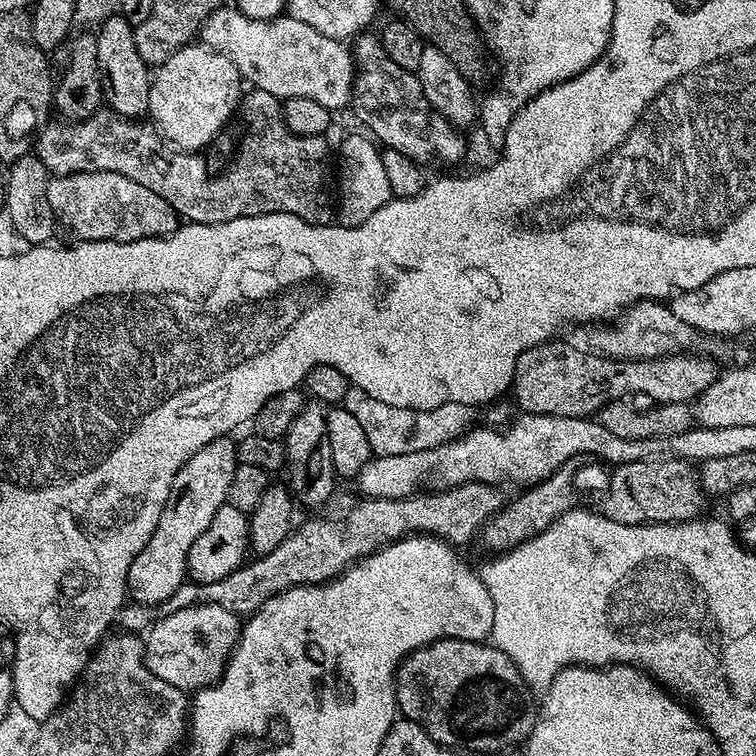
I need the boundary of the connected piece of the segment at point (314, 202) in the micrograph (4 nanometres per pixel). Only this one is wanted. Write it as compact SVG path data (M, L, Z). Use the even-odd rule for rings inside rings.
M252 88L243 93L242 99L238 105L238 112L244 115L244 141L240 144L240 157L232 164L229 172L224 172L221 176L208 177L208 164L203 160L203 155L193 154L185 151L164 152L166 149L166 141L159 131L151 123L135 124L132 120L127 120L124 116L119 116L116 112L107 112L101 110L94 113L88 120L78 120L71 125L72 128L68 132L68 140L60 140L57 144L44 144L38 149L41 157L52 160L64 160L63 175L69 176L75 172L117 172L126 178L134 178L134 182L146 186L146 190L154 190L154 194L158 194L158 198L166 198L166 202L170 202L170 206L176 212L177 217L183 218L185 221L193 224L225 224L226 222L234 222L243 216L265 216L271 212L285 212L291 216L302 218L308 224L326 224L331 225L334 220L334 152L328 149L327 139L324 136L299 136L294 134L286 126L284 121L284 105L281 97L274 94L266 94L266 90L261 88Z

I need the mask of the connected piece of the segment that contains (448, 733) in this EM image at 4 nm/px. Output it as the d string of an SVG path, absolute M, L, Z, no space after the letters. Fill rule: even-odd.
M435 640L426 646L414 649L408 656L405 656L396 671L396 706L403 719L412 720L418 726L422 726L422 730L426 730L426 734L430 738L434 738L434 742L438 742L444 748L457 750L465 748L468 752L500 752L503 748L514 747L515 744L523 745L527 741L528 735L532 733L538 715L537 697L522 678L518 666L514 666L511 658L502 650L498 650L495 644L479 640Z

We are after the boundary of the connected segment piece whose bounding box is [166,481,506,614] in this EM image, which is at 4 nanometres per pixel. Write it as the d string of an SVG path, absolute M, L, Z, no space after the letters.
M470 481L440 491L424 490L401 500L361 499L361 504L341 516L308 520L301 528L299 525L289 532L282 546L270 550L270 554L255 557L253 564L241 564L238 570L226 574L226 578L218 578L218 582L185 582L178 586L178 590L170 594L167 611L186 610L195 604L217 604L237 614L251 614L272 596L288 588L299 588L301 584L324 584L333 580L356 561L406 536L423 534L446 540L453 546L468 544L477 539L484 524L504 507L506 496L500 492L503 491L497 485Z

